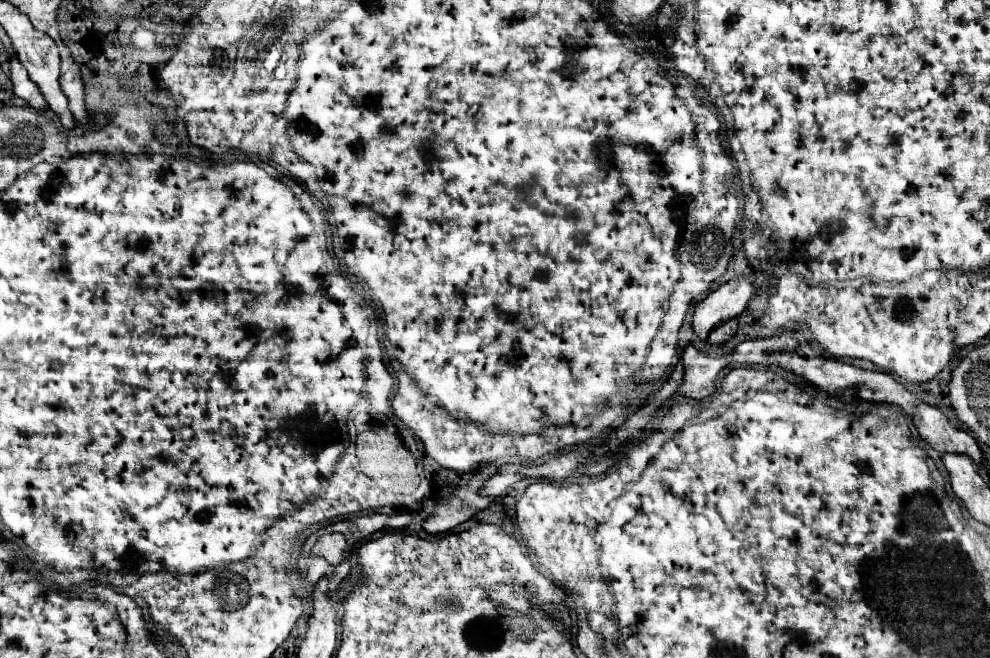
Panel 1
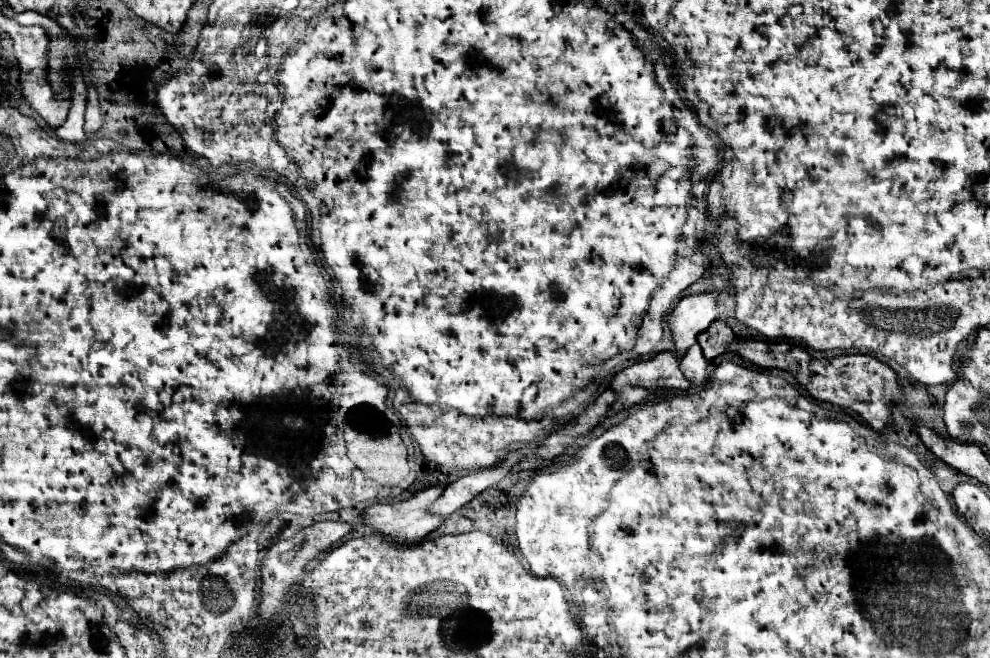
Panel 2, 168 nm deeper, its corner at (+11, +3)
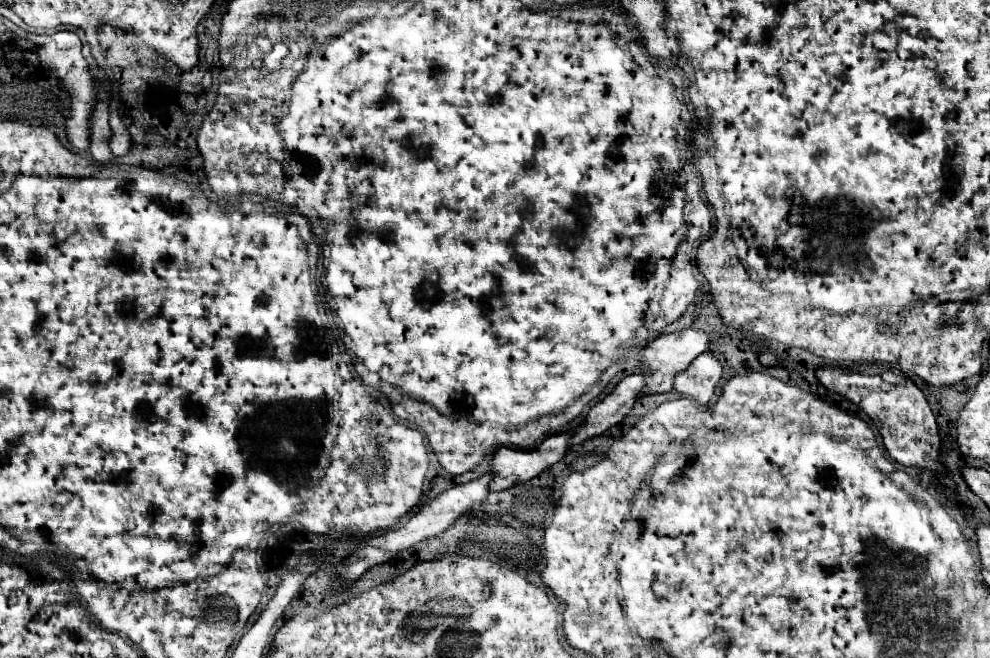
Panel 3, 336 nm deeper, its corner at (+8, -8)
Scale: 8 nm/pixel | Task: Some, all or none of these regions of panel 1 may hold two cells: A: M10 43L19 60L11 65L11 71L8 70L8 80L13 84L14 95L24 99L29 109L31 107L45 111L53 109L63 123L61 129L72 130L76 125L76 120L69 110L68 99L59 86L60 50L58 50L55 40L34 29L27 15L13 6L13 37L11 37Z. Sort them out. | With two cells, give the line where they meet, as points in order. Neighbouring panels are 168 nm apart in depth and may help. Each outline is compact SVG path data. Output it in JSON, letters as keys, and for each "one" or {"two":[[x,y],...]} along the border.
{"A":{"two":[[20,61],[30,80],[40,90],[48,108]]}}

